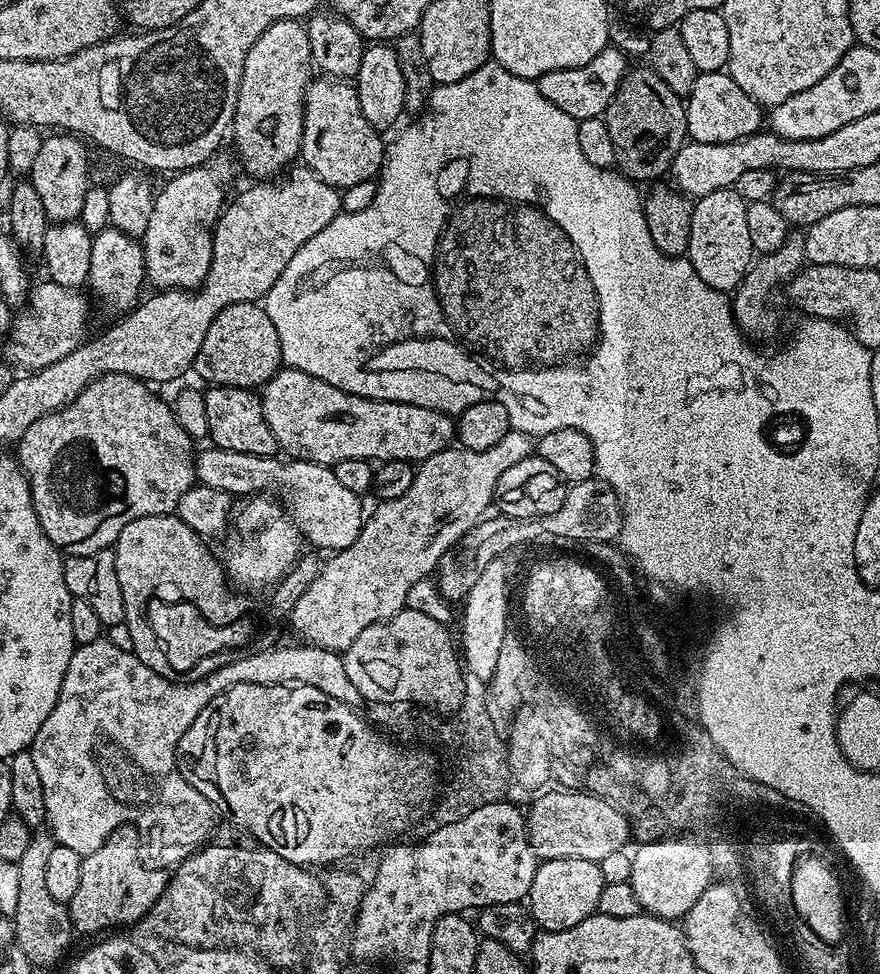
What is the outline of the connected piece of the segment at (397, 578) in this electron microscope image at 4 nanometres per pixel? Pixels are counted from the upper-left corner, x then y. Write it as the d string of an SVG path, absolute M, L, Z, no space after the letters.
M510 430L490 450L475 452L449 446L419 461L412 473L410 490L402 498L379 501L365 519L358 538L341 552L329 555L321 573L294 602L290 622L300 635L297 637L342 654L366 626L398 614L405 608L414 584L429 579L442 554L480 523L488 507L493 507L498 478L533 452L533 437Z

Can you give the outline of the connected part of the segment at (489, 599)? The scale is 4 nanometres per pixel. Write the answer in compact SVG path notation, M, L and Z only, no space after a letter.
M498 557L482 570L481 577L462 602L462 624L458 642L467 672L482 680L490 681L495 674L503 642L508 639L508 576L510 564L505 557Z

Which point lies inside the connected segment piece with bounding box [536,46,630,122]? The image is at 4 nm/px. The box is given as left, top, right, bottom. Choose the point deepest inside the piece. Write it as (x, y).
(584, 92)

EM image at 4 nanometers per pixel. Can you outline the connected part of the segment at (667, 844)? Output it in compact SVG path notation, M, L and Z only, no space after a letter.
M692 834L683 838L650 841L648 844L640 844L632 852L628 884L633 888L634 897L647 915L658 916L662 920L679 921L688 915L694 902L698 902L708 885L713 883L709 845L690 835Z

